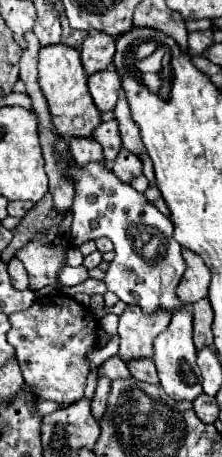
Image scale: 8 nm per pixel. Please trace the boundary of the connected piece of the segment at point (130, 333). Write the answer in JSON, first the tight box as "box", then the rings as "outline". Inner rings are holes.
{"box":[119,306,169,360],"outline":[[[127,306],[125,312],[119,316],[119,356],[123,360],[151,358],[153,340],[169,326],[169,320],[169,312],[155,312],[155,316],[147,316],[141,312],[139,306]]]}

